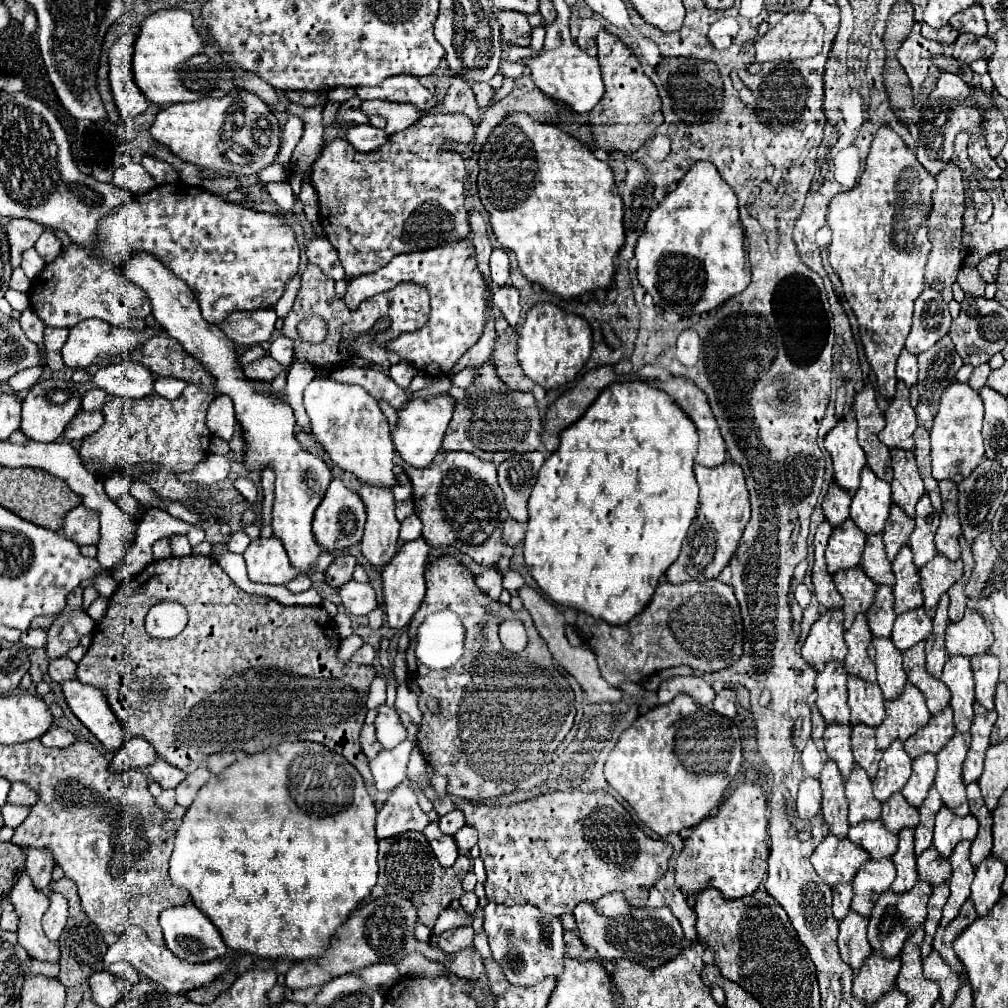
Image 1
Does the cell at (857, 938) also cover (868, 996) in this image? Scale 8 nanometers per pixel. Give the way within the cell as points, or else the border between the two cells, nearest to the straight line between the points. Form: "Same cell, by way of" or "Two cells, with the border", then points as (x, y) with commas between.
Two cells, with the border (854, 973), (857, 973), (859, 971), (859, 968), (863, 965), (863, 962), (867, 959), (867, 956), (870, 956), (873, 951)

